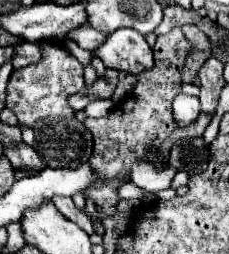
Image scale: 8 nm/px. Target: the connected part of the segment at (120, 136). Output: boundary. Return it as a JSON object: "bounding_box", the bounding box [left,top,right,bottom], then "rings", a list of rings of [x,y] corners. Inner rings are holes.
{"bounding_box":[82,26,212,216],"rings":[[[176,26],[168,34],[158,36],[156,46],[154,46],[154,66],[142,74],[138,74],[138,82],[130,96],[114,106],[108,116],[104,118],[86,118],[84,126],[86,130],[94,136],[94,154],[90,156],[92,170],[98,174],[98,182],[94,186],[88,186],[86,192],[82,192],[86,198],[90,198],[100,212],[112,216],[116,214],[118,206],[118,188],[130,180],[130,172],[134,164],[140,162],[150,162],[152,166],[166,166],[170,158],[170,148],[182,140],[182,138],[198,138],[204,134],[206,126],[210,124],[212,116],[206,118],[200,114],[194,124],[180,128],[174,124],[172,118],[172,98],[180,94],[182,86],[182,66],[186,60],[186,54],[190,54],[190,42],[184,38],[182,30]],[[154,148],[158,158],[148,160],[146,154],[148,150]]]}

